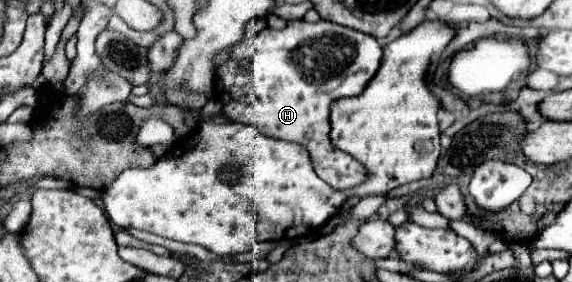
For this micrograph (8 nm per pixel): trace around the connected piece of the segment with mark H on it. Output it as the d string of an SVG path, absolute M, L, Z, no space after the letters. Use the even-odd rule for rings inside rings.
M292 20L284 30L264 28L252 40L246 40L240 46L236 46L232 60L220 66L216 72L214 98L222 104L224 114L232 122L244 122L254 126L264 136L272 136L278 140L288 140L304 146L310 152L316 174L332 188L344 190L364 182L366 172L358 160L338 150L330 142L330 106L340 98L360 96L368 86L368 82L372 80L372 76L376 76L380 68L380 60L382 60L382 46L378 44L376 38L364 32L356 32L352 28L344 28L338 24L328 24L324 20L316 24L308 24L304 20ZM244 58L251 60L248 70L242 70L240 66L240 60Z

